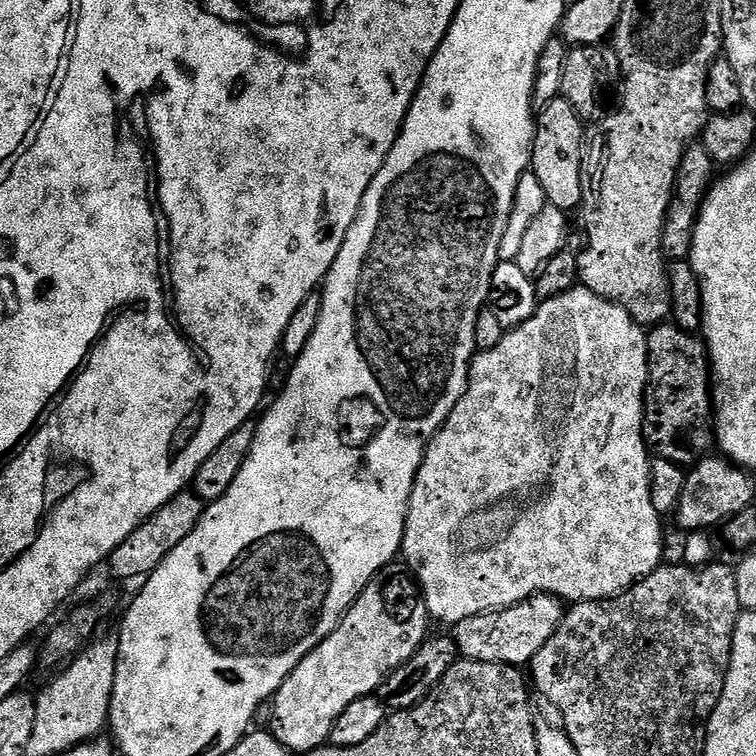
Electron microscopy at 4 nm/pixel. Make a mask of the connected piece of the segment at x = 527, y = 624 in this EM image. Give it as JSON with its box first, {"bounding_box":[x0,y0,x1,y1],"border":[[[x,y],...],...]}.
{"bounding_box":[454,596,565,665],"border":[[[532,596],[500,612],[483,612],[454,625],[456,651],[463,659],[495,664],[527,665],[554,638],[564,620],[565,601],[558,596]]]}

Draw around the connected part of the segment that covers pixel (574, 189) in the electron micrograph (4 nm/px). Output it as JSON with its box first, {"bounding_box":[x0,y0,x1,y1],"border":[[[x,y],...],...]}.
{"bounding_box":[530,98,586,214],"border":[[[555,98],[556,100],[552,100],[548,105],[544,108],[544,113],[539,113],[537,122],[536,122],[536,142],[532,146],[532,162],[530,165],[531,175],[536,175],[536,180],[540,183],[540,188],[542,191],[548,195],[546,198],[547,203],[554,207],[557,207],[558,210],[564,211],[567,214],[572,214],[576,208],[579,209],[581,205],[584,203],[584,185],[586,183],[586,132],[584,136],[584,127],[586,127],[585,121],[581,119],[579,113],[576,112],[572,103],[569,100],[565,100],[563,98]]]}

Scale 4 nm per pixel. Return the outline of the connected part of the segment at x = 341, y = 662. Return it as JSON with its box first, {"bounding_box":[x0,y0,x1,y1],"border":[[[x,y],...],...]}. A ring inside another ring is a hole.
{"bounding_box":[270,567,429,754],"border":[[[396,567],[385,568],[378,577],[379,582],[368,584],[362,590],[359,598],[352,603],[352,609],[340,620],[339,626],[317,648],[310,650],[310,654],[306,654],[302,662],[298,662],[298,666],[286,678],[286,682],[282,682],[282,686],[272,697],[270,731],[276,737],[276,741],[288,749],[289,753],[311,754],[316,748],[325,747],[334,730],[334,722],[338,722],[342,710],[346,710],[350,702],[358,702],[358,698],[373,695],[392,669],[402,666],[424,645],[429,635],[428,607],[418,595],[418,588],[413,577],[403,567],[402,569]],[[381,582],[384,583],[386,591],[396,592],[392,596],[393,602],[396,603],[396,609],[393,612],[391,606],[388,605],[388,596],[384,593]]]}

